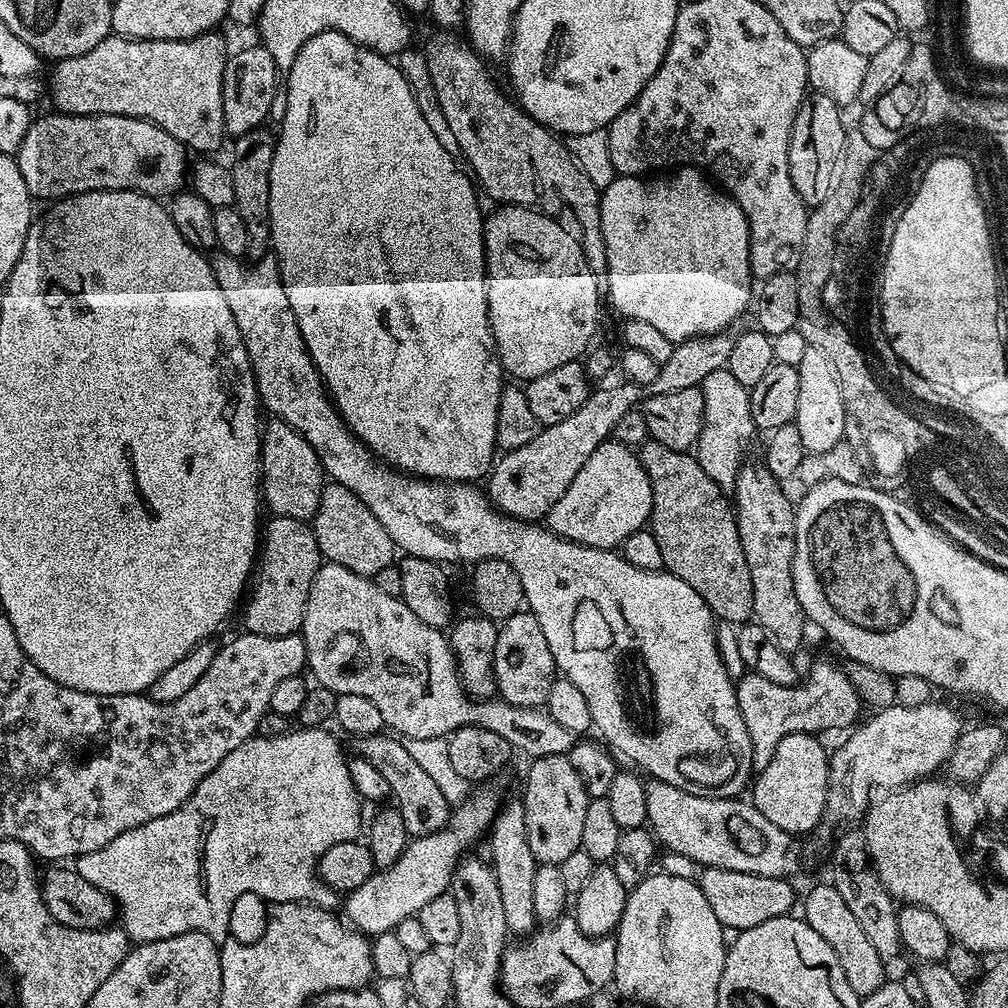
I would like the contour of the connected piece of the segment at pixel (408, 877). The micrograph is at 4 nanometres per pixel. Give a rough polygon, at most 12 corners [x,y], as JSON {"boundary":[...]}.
{"boundary":[[480,786],[438,832],[347,893],[343,915],[375,938],[452,887],[502,796]]}

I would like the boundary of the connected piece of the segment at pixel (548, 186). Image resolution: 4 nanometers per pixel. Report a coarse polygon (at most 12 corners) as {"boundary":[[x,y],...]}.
{"boundary":[[450,30],[424,40],[451,143],[497,205],[565,204],[608,267],[601,189]]}

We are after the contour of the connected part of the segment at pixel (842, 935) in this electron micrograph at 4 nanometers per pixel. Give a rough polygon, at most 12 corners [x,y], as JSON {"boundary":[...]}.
{"boundary":[[831,882],[805,896],[802,919],[838,954],[861,998],[886,961]]}

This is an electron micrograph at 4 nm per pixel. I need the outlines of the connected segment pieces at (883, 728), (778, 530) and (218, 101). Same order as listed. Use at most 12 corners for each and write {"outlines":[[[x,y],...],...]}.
{"outlines":[[[948,704],[871,713],[830,756],[827,815],[856,820],[872,787],[945,765],[962,731]],[[763,459],[731,485],[751,619],[796,654],[796,509]],[[219,31],[109,34],[50,72],[65,116],[129,116],[226,141]]]}

